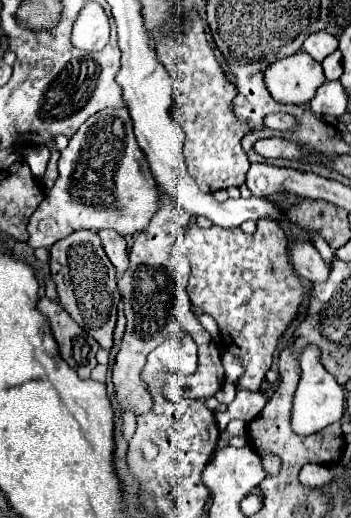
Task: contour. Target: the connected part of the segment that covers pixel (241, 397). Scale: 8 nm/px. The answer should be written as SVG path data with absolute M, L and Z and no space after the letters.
M238 390L236 392L236 398L234 402L228 406L228 410L224 414L216 414L216 422L218 422L218 428L224 430L226 424L232 420L232 418L240 418L240 420L254 420L260 410L264 408L266 404L266 398L262 392L248 392L248 390Z

